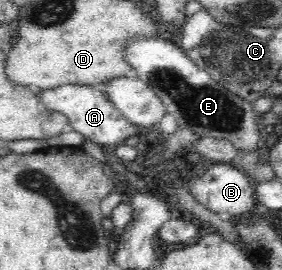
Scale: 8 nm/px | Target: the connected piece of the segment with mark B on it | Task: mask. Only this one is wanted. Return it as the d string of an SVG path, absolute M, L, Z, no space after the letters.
M212 163L210 168L204 173L200 180L192 180L191 194L196 196L196 200L200 204L216 214L220 214L222 220L230 220L233 222L250 222L252 219L245 219L244 221L234 221L236 218L248 216L252 210L252 202L255 201L255 189L252 187L252 181L240 169L233 166L231 163Z

